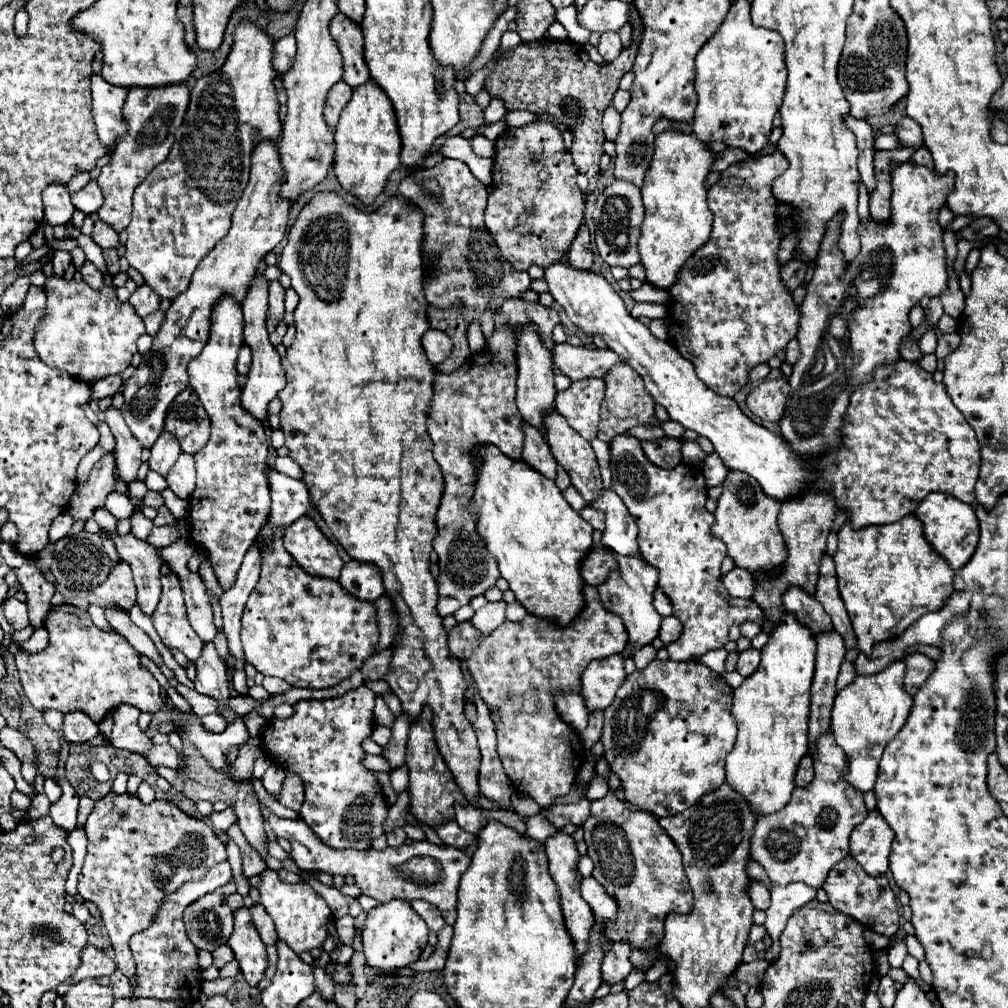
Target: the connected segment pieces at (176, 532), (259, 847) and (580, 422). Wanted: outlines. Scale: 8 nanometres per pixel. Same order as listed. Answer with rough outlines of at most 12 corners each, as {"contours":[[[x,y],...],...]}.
{"contours":[[[188,519],[154,526],[147,542],[166,547],[189,535]],[[250,779],[238,785],[234,813],[250,845],[266,857],[264,821]],[[604,379],[572,381],[554,407],[578,435],[598,433]]]}

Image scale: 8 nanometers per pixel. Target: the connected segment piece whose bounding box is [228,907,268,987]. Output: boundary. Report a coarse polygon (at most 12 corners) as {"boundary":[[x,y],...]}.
{"boundary":[[246,907],[234,913],[228,945],[250,987],[268,967],[262,943]]}

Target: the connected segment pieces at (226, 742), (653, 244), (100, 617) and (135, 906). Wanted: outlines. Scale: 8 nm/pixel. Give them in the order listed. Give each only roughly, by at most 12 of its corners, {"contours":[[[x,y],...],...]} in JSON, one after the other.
{"contours":[[[240,719],[222,733],[176,725],[214,769],[226,773],[228,749],[250,739]],[[664,131],[644,179],[646,283],[670,289],[708,239],[696,135]],[[95,604],[88,608],[91,619],[101,629],[109,628],[103,608]],[[108,793],[84,829],[78,893],[130,979],[130,937],[226,861],[204,821]]]}

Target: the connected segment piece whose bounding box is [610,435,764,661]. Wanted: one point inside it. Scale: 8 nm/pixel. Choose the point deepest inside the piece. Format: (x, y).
(668, 506)

